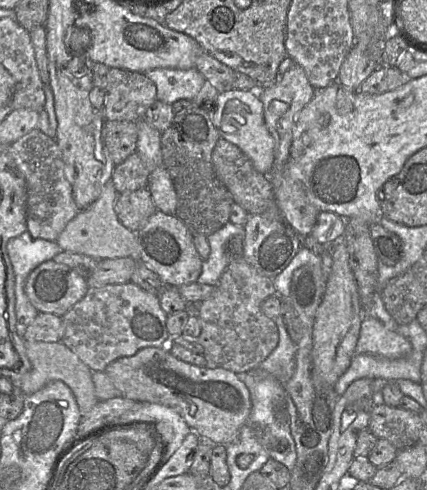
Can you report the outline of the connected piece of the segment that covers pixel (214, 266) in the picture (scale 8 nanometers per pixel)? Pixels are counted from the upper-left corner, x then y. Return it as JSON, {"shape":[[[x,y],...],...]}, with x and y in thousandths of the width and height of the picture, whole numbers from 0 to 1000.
{"shape":[[[539,453],[504,476],[485,482],[492,500],[489,524],[475,533],[473,553],[459,578],[504,584],[539,533],[550,527],[534,510],[534,496],[546,484],[571,486],[571,461]]]}

